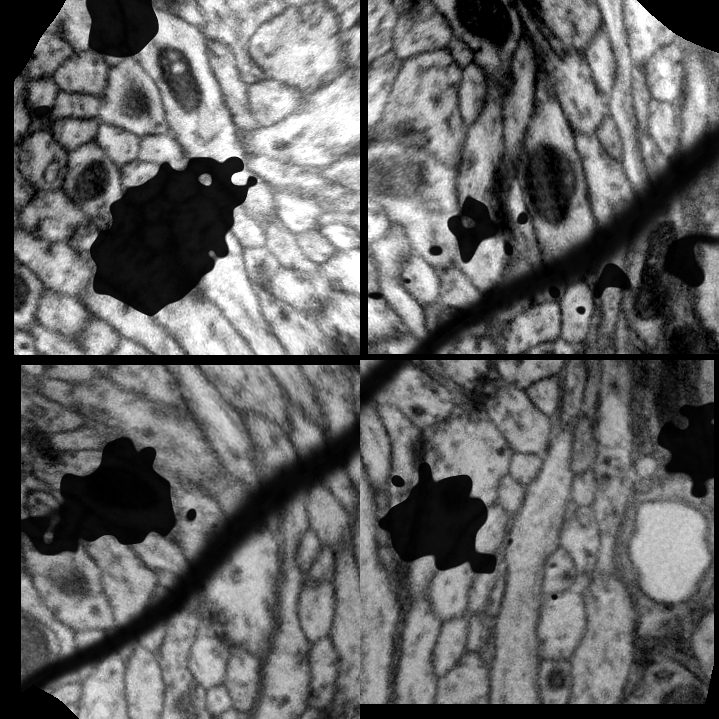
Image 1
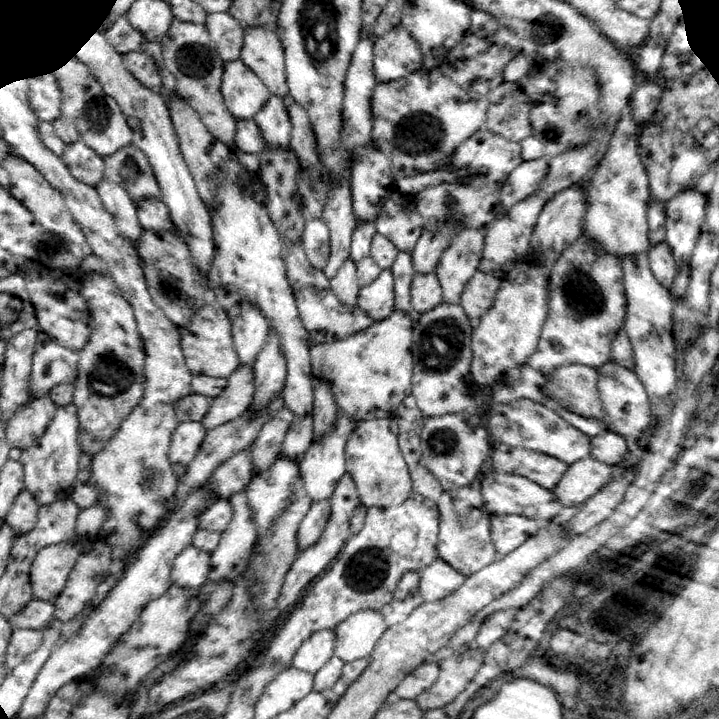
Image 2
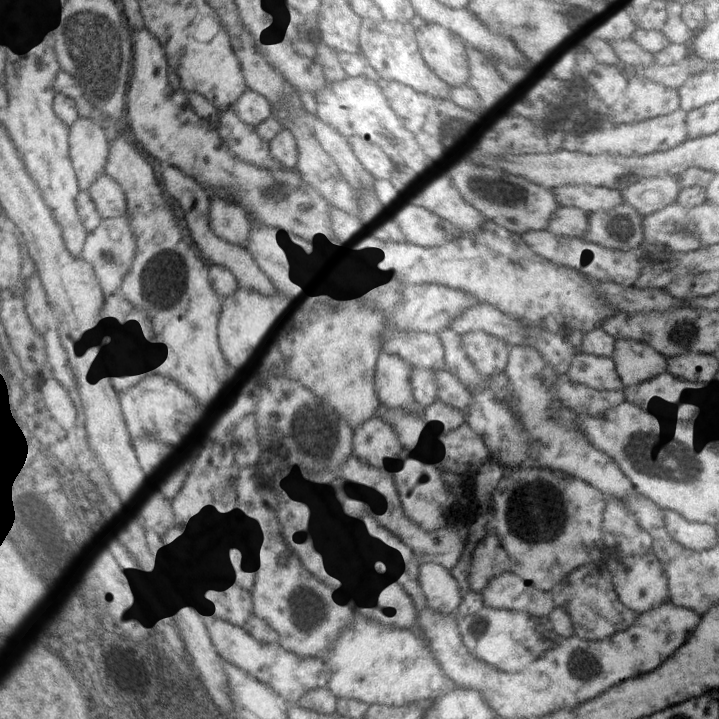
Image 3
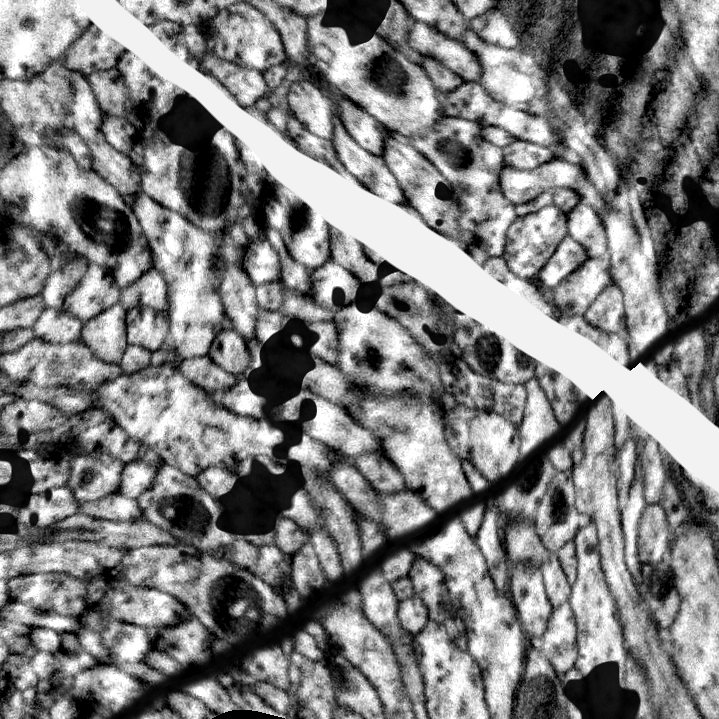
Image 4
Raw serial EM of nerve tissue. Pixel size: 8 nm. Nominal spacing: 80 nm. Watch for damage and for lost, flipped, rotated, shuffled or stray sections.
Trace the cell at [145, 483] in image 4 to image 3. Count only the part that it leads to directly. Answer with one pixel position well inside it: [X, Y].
[570, 221]

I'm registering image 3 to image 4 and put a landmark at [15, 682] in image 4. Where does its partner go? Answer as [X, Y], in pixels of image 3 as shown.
[644, 1]

